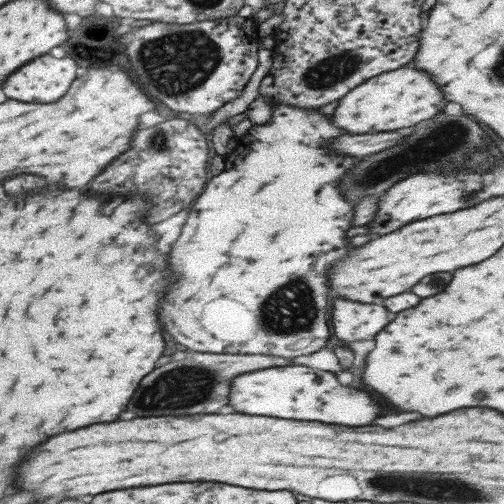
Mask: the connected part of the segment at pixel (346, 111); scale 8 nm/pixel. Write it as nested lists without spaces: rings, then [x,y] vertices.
[[[409,64],[399,70],[365,80],[337,102],[339,104],[331,114],[331,122],[345,134],[367,134],[367,132],[383,134],[401,128],[415,128],[419,122],[437,116],[447,104],[437,86],[433,86],[433,82],[427,78],[427,74],[417,72]]]

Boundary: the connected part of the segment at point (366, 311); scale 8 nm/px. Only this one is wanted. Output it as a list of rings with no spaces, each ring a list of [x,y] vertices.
[[[339,300],[331,308],[333,336],[345,344],[355,340],[371,340],[389,320],[389,312],[381,306]]]

